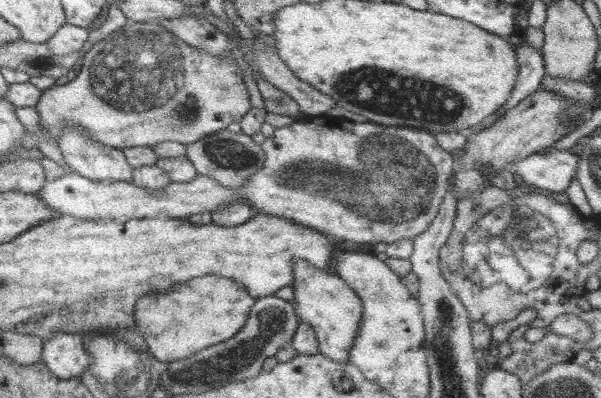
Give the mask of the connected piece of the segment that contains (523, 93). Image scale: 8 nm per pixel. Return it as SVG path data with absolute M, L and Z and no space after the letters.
M522 43L516 52L516 63L518 63L518 74L516 75L515 86L512 90L510 99L505 103L497 113L493 113L480 126L471 131L480 131L488 129L487 127L498 120L507 110L516 107L520 101L532 95L542 87L542 78L545 74L545 65L542 61L542 52L534 49L530 44Z

